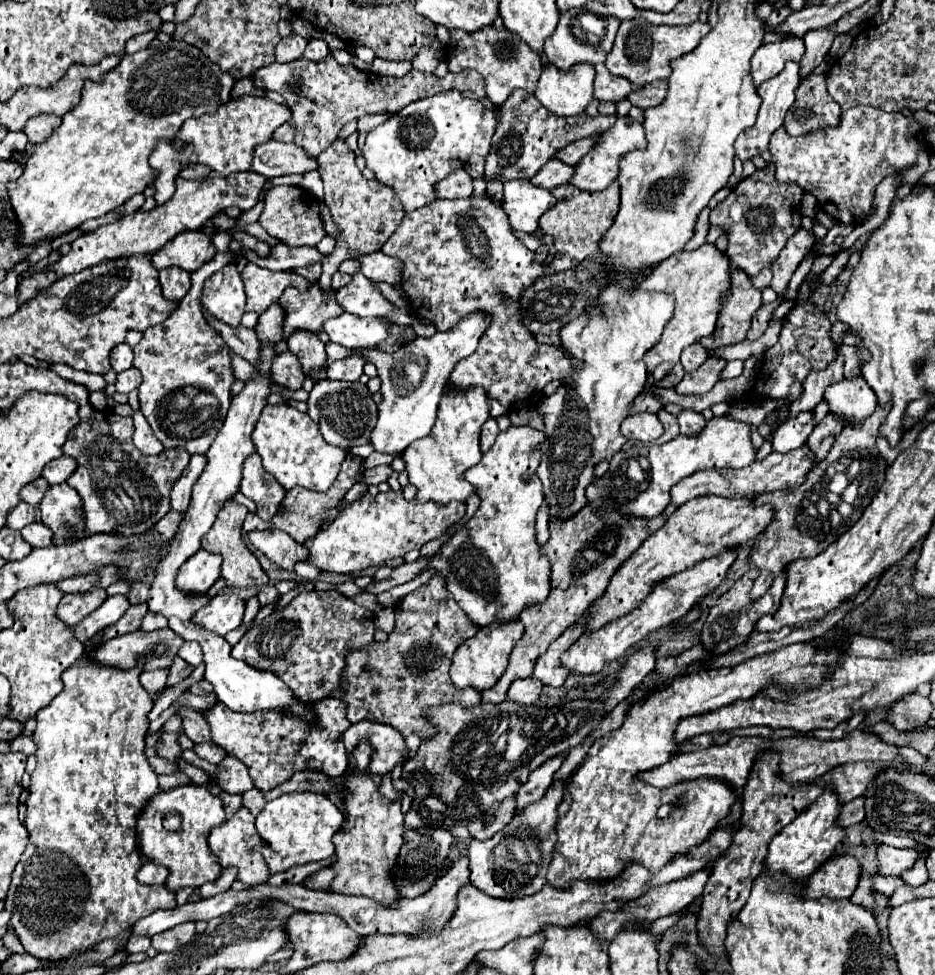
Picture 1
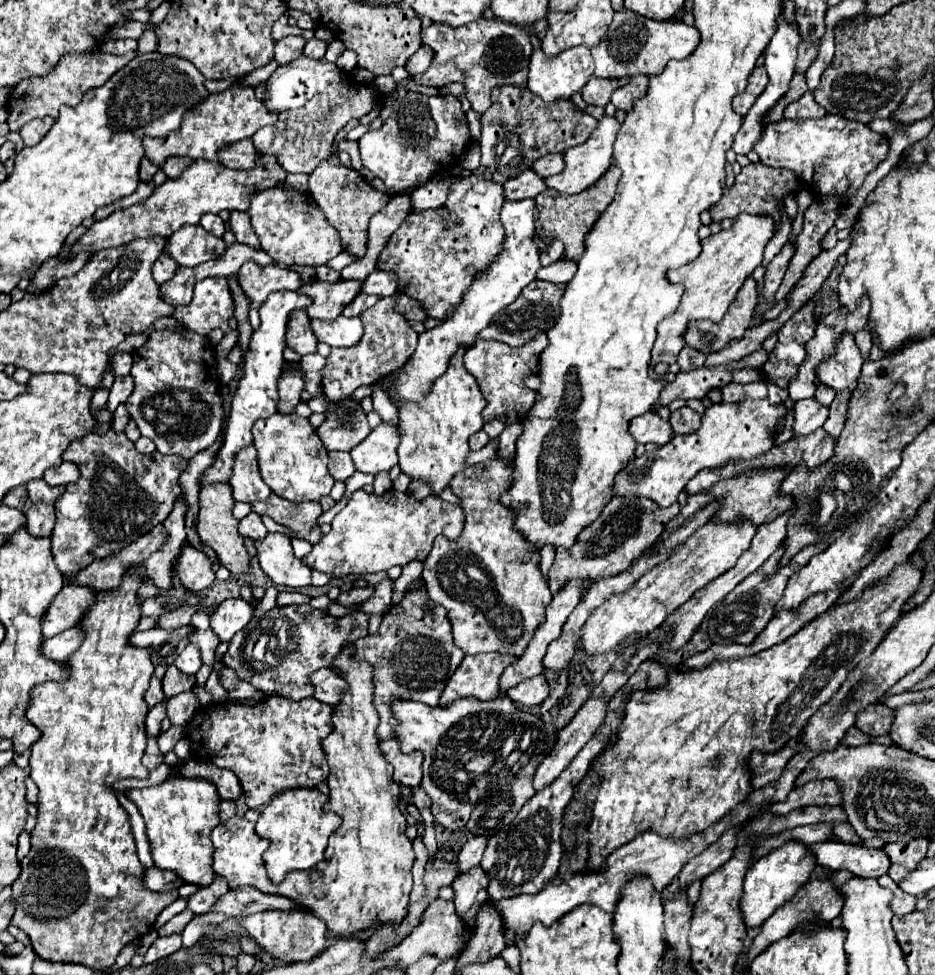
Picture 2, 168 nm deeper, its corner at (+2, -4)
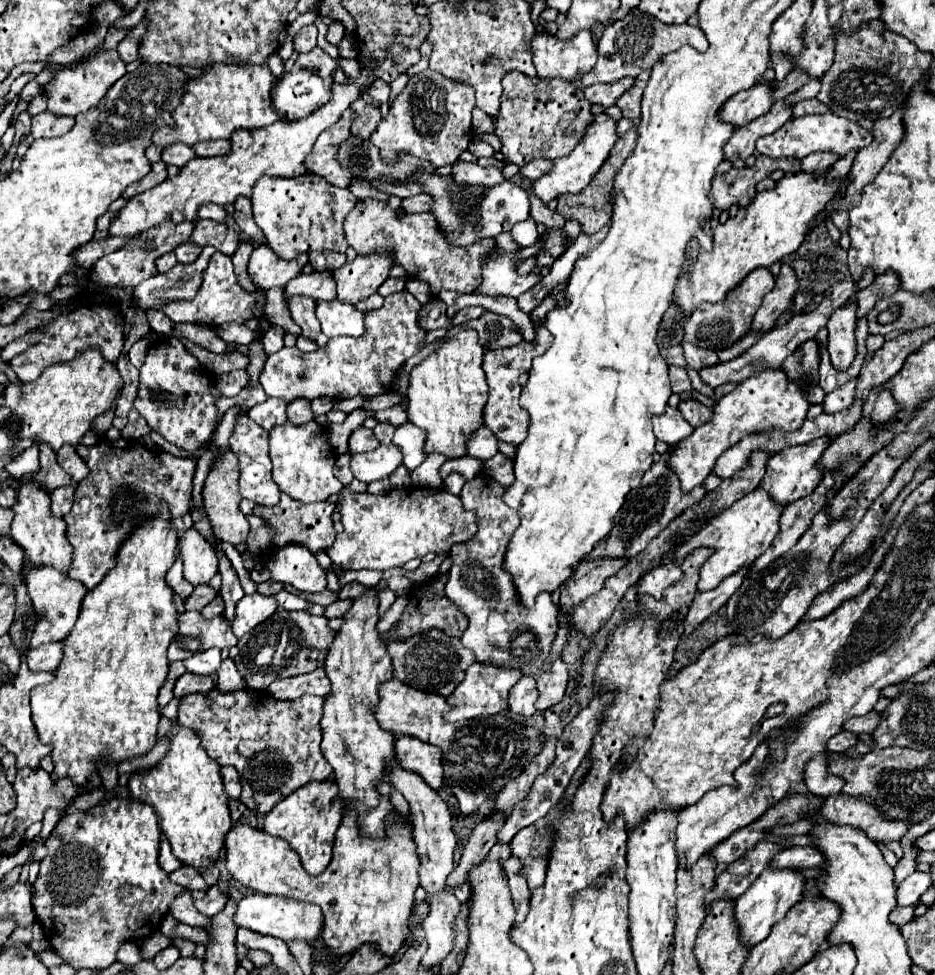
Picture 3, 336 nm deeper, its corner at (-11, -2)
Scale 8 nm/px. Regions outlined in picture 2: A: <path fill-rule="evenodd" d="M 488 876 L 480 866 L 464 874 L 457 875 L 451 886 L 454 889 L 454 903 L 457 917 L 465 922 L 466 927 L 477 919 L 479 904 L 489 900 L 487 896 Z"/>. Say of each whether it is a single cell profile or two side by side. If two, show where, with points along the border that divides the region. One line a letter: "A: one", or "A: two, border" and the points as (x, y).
A: one

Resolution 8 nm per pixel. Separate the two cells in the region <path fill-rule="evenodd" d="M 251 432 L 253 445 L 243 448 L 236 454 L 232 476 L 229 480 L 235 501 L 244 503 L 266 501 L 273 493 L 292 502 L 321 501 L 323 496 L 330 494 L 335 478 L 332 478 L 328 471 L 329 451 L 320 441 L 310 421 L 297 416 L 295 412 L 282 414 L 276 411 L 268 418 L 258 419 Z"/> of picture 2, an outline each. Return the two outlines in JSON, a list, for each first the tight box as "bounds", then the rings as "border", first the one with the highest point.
[{"bounds":[251,411,335,502],"border":[[[276,411],[268,418],[258,419],[251,432],[260,475],[274,494],[292,502],[321,501],[323,496],[330,494],[335,478],[328,471],[329,451],[320,441],[310,421],[297,416],[295,412],[282,414]]]},{"bounds":[229,445,273,503],"border":[[[254,445],[247,446],[236,454],[229,485],[233,488],[234,500],[244,503],[266,501],[273,494],[260,475]]]}]

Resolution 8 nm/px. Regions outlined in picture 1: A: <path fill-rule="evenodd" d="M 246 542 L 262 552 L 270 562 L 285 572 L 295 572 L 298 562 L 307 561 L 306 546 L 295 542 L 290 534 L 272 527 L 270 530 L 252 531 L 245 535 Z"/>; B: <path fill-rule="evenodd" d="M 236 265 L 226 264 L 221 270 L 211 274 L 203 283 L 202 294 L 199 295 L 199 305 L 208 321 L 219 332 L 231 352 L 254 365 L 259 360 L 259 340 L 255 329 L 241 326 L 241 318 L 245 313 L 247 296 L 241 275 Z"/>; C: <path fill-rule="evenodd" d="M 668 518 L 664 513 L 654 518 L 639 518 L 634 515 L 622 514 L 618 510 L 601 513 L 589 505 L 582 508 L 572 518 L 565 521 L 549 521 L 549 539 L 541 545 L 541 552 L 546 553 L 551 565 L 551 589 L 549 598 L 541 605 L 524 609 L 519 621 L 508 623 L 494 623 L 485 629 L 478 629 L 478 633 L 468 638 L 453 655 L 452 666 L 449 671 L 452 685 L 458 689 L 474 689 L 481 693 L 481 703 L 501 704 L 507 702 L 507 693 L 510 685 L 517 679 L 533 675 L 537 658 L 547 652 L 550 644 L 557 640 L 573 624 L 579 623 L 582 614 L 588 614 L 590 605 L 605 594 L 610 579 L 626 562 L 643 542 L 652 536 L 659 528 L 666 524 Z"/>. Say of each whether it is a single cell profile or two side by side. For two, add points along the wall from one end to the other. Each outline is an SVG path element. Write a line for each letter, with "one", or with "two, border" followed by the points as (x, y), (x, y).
A: one
B: two, border (206, 316), (208, 315), (216, 320), (223, 321), (228, 325), (240, 326)
C: two, border (519, 620), (523, 626), (522, 634), (511, 649), (505, 670), (493, 685), (480, 692)

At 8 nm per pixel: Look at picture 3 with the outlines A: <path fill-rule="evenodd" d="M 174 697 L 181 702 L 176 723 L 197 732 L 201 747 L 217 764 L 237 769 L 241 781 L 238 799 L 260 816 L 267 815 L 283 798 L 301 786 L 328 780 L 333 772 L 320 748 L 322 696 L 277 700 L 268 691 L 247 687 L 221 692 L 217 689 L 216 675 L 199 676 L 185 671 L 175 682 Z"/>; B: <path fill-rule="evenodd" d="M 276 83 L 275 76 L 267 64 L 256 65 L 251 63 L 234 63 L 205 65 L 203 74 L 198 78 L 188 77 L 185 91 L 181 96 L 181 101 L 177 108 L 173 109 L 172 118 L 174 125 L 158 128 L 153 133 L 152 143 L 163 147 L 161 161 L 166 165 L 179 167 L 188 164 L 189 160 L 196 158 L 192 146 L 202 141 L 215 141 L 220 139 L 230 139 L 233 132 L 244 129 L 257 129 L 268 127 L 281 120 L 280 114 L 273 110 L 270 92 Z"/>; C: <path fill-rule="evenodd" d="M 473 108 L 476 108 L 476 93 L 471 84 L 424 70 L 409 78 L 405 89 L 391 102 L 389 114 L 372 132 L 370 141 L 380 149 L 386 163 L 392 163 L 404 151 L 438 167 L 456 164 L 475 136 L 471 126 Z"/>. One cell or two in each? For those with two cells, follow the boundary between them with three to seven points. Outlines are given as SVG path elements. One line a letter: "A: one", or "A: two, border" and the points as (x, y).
A: two, border (216, 687), (203, 692), (195, 691), (180, 699)
B: two, border (163, 147), (176, 141), (191, 147)
C: one

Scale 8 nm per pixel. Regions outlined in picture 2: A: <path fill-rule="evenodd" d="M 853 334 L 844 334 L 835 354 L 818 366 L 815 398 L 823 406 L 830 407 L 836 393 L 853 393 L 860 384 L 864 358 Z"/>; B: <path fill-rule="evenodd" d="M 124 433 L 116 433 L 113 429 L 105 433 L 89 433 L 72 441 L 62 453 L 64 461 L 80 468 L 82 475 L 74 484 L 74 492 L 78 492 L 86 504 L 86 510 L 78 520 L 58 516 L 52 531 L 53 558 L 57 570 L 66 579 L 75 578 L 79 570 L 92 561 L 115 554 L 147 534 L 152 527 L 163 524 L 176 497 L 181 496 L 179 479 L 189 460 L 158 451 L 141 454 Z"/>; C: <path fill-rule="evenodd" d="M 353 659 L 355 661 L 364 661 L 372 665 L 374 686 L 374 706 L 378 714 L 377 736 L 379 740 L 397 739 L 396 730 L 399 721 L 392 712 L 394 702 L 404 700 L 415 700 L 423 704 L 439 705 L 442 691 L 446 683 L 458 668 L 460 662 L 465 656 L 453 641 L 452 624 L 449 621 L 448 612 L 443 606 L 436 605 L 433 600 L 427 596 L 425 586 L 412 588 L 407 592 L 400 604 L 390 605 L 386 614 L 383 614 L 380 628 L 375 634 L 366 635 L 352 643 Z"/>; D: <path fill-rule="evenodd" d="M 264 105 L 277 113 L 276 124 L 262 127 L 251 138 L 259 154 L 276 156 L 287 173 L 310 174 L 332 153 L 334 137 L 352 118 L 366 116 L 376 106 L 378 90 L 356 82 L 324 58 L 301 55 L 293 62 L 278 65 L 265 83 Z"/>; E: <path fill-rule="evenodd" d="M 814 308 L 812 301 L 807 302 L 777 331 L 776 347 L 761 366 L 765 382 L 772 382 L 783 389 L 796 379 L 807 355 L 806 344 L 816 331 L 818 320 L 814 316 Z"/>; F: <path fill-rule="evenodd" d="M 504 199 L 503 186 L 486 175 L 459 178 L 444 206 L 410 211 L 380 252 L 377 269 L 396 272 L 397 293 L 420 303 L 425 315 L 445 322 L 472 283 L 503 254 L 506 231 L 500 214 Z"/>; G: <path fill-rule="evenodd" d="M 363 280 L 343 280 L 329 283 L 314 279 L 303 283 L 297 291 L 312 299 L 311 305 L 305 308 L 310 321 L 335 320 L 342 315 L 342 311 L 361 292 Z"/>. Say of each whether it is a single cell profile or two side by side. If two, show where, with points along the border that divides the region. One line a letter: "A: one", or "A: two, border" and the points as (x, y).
A: two, border (816, 379), (826, 385), (836, 392)
B: one
C: one
D: one
E: one
F: one
G: one

